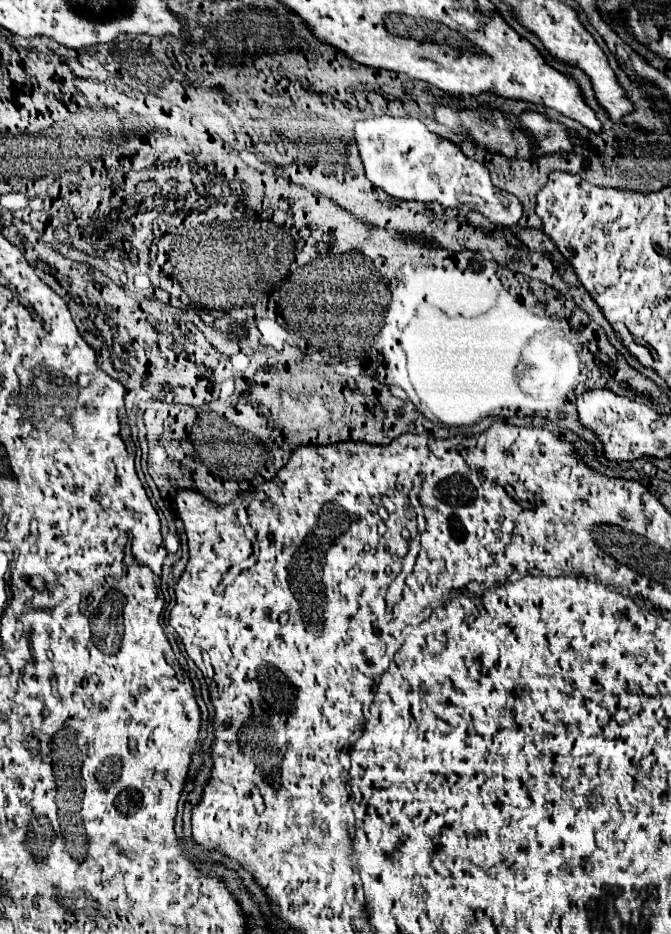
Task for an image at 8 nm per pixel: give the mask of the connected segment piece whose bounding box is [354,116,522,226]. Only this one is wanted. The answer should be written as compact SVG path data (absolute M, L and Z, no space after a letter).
M382 116L374 122L356 126L354 138L366 178L394 198L398 198L400 188L402 200L434 200L446 208L466 204L484 214L490 222L502 226L514 226L522 216L520 200L496 188L483 164L466 158L454 142L430 132L418 118Z

